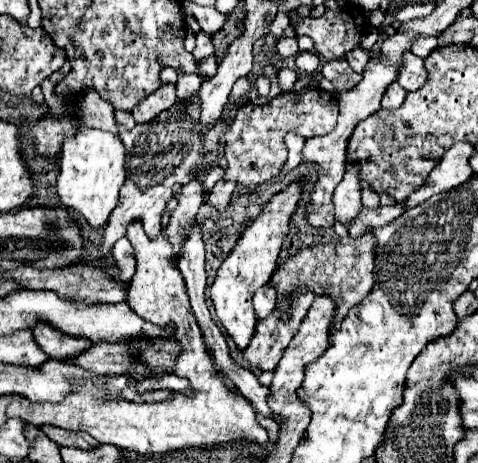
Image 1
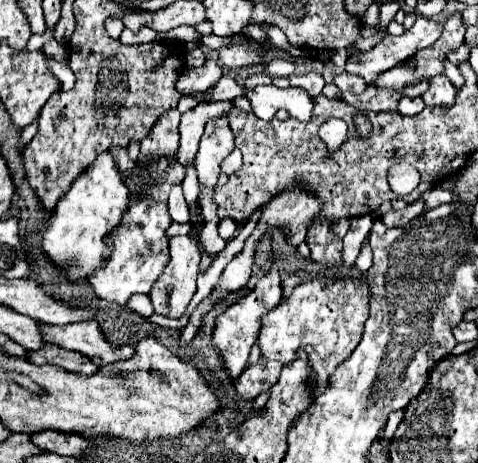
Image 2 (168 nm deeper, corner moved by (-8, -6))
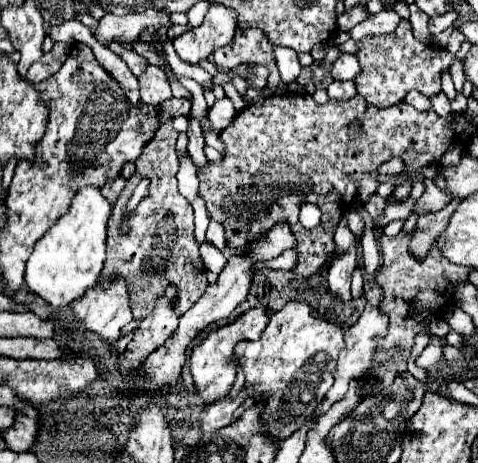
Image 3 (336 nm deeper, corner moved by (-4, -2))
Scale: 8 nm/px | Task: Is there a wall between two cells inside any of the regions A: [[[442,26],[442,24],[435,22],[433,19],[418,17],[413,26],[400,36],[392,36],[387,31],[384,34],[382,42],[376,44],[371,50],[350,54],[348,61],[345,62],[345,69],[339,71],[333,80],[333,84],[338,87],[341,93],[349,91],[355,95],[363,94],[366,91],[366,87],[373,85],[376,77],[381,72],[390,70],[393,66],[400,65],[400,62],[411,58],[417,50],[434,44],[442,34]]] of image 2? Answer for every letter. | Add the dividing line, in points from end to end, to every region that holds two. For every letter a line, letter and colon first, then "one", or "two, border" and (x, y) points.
A: two, border (343, 70), (349, 73), (357, 73), (368, 84)

